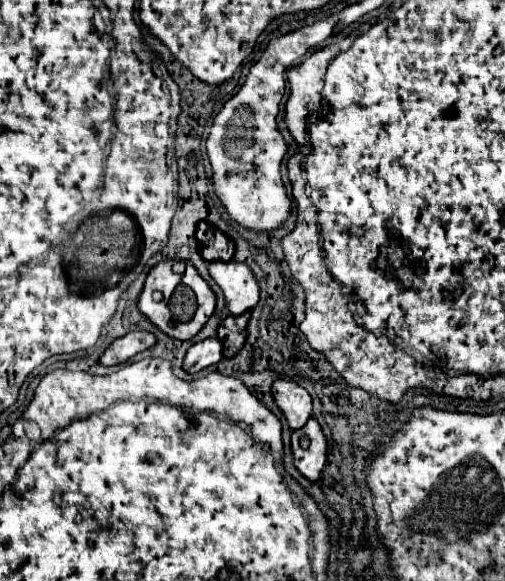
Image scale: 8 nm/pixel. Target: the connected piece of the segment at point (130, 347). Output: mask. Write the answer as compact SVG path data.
M128 332L126 336L122 338L116 338L108 348L106 352L100 356L100 364L104 366L116 366L116 364L122 364L126 362L128 358L136 356L138 352L150 348L154 344L154 336L150 332Z

